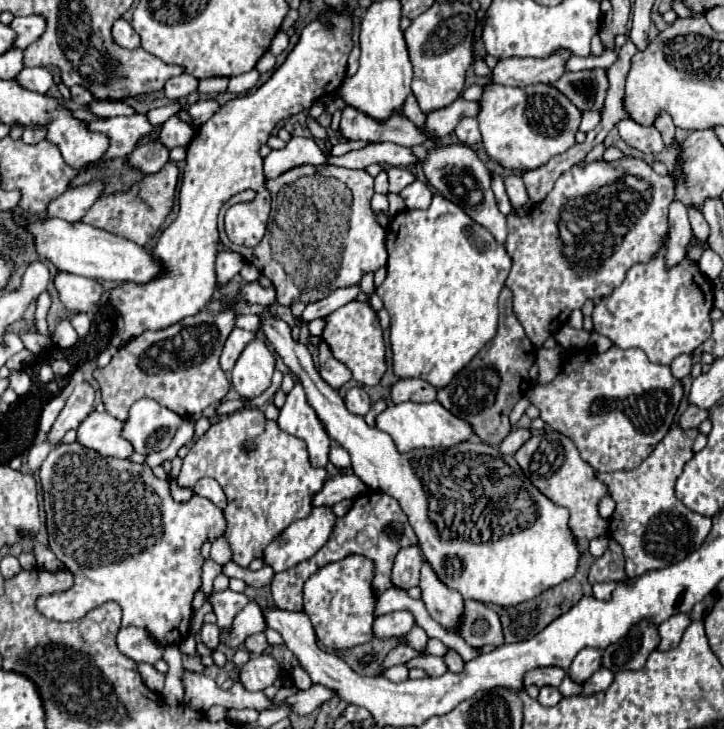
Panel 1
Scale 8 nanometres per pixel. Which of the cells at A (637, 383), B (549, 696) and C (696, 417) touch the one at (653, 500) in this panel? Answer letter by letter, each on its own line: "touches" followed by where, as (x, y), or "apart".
A: touches (641, 462)
B: apart
C: touches (684, 429)

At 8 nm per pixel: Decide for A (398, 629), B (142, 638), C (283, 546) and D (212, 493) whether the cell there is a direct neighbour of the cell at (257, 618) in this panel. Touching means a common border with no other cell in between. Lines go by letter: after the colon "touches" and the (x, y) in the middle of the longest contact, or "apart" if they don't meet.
A: apart
B: apart
C: apart
D: apart

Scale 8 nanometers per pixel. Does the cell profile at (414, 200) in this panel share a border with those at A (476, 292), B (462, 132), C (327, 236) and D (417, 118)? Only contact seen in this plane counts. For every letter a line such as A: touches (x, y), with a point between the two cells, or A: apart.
A: touches (419, 208)
B: apart
C: apart
D: apart

